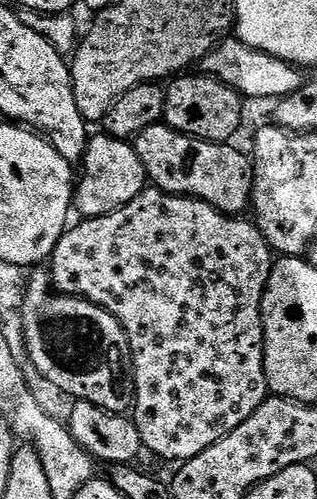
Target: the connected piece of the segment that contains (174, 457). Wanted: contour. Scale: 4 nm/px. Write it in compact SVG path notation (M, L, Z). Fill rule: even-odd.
M146 188L139 196L135 196L135 200L131 200L131 204L107 216L86 218L78 221L78 226L70 225L53 250L51 281L54 287L62 295L85 298L95 306L102 306L111 316L115 316L115 320L119 320L123 332L128 336L135 391L131 417L139 428L142 447L165 462L189 462L199 456L199 452L207 452L211 444L235 432L235 428L239 428L239 424L243 424L243 420L247 420L251 412L264 404L270 393L269 381L265 375L265 329L261 323L261 301L265 299L265 289L275 265L275 254L261 235L261 229L252 221L244 222L245 220L241 216L220 214L214 206L198 198L184 198L178 194L164 194L156 188Z

